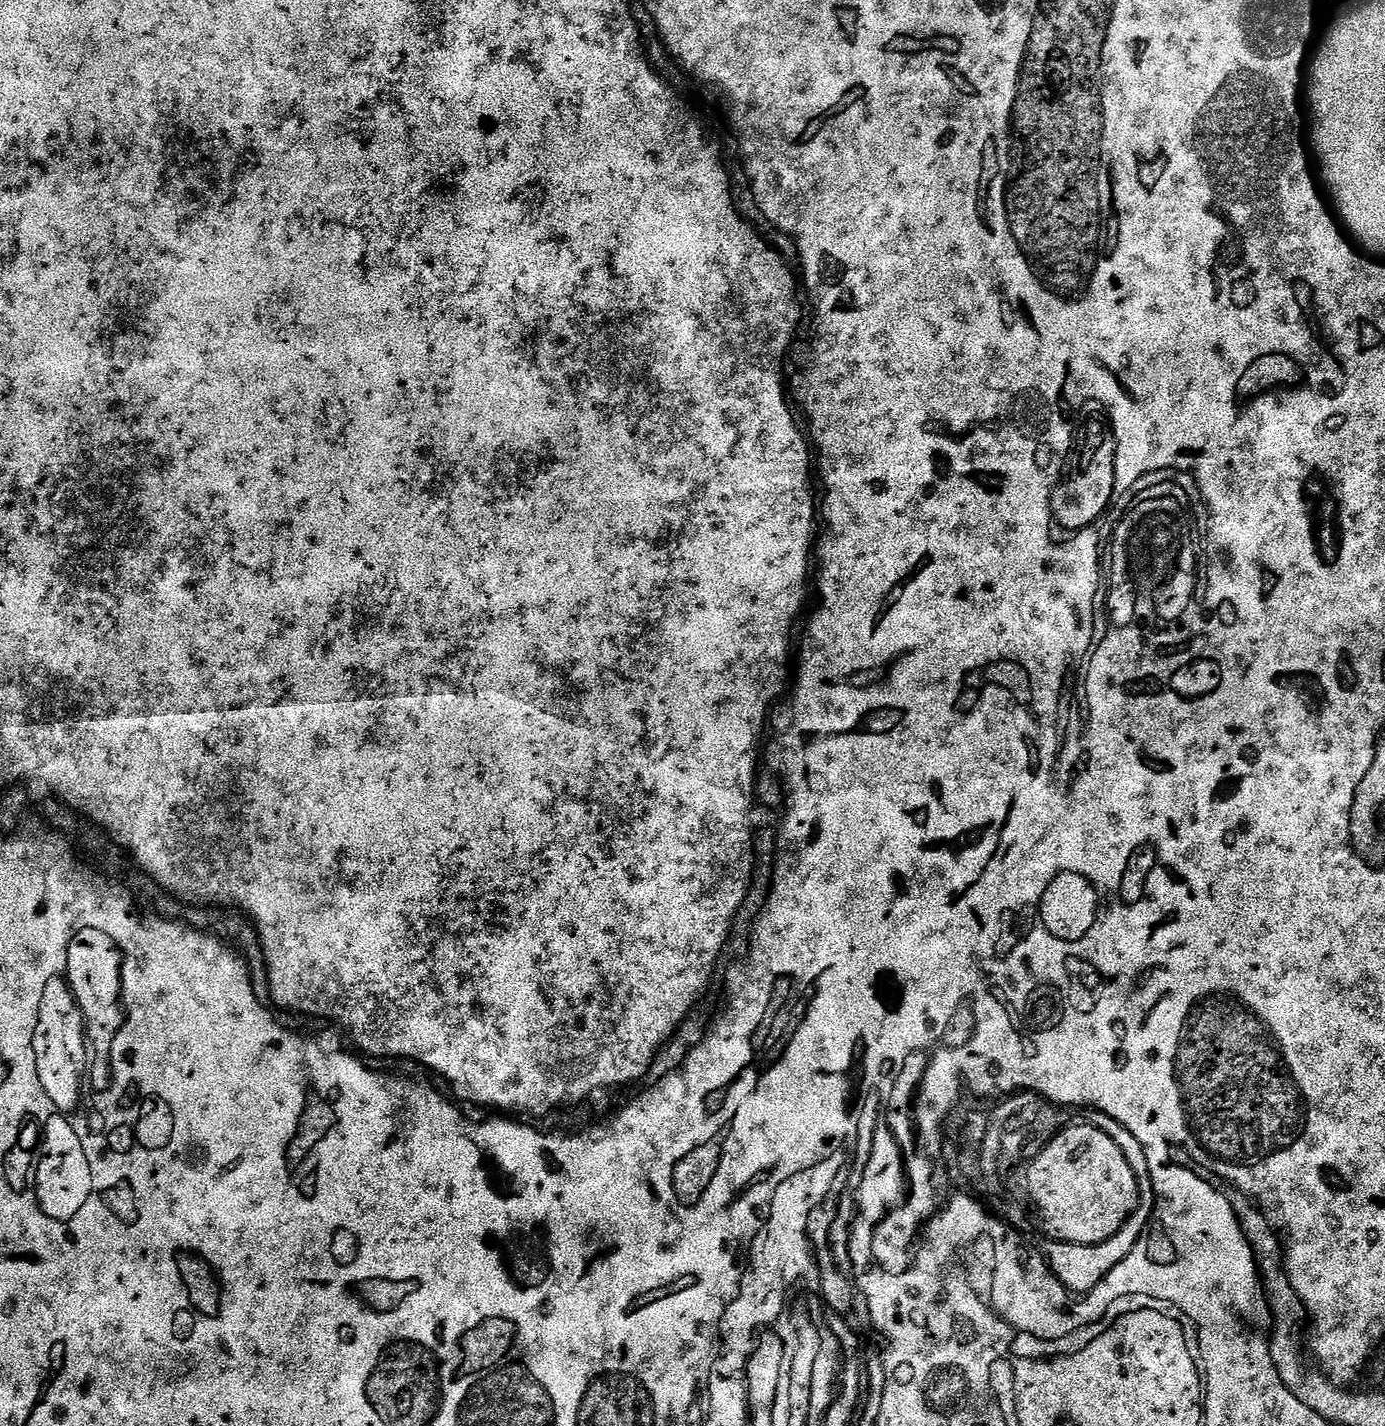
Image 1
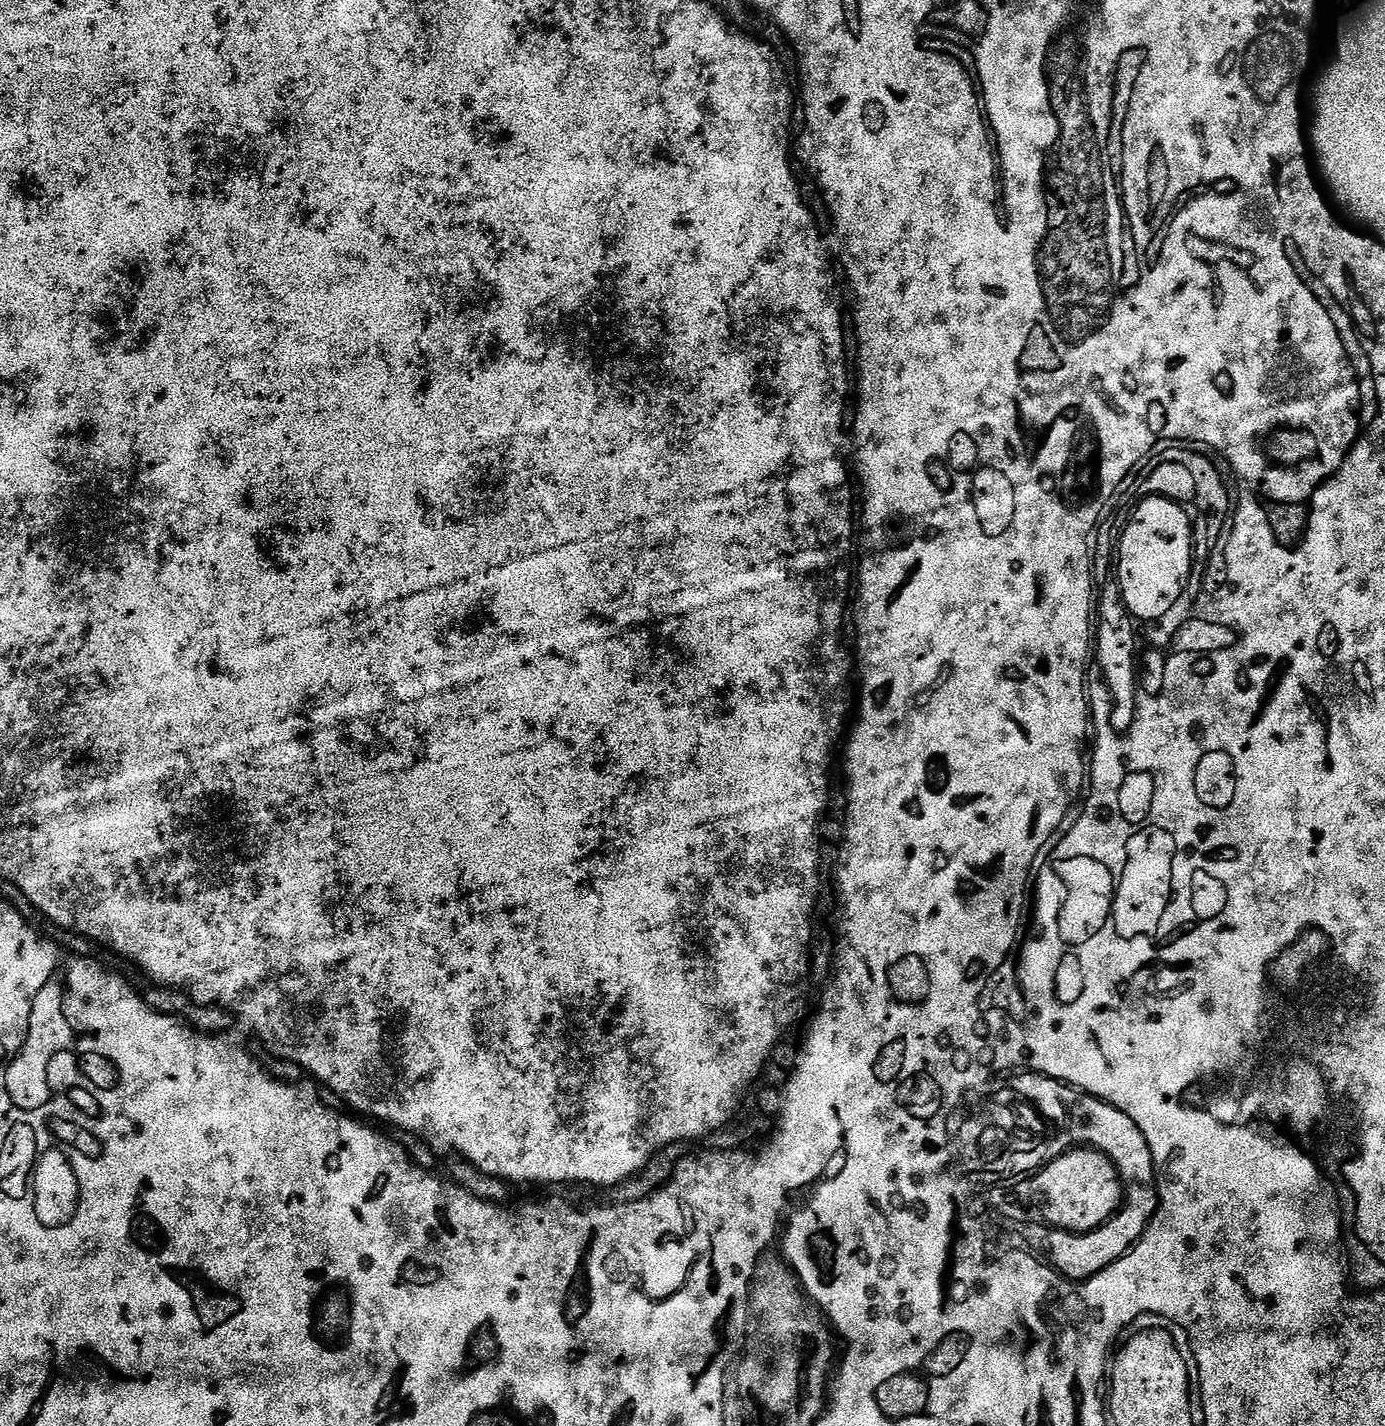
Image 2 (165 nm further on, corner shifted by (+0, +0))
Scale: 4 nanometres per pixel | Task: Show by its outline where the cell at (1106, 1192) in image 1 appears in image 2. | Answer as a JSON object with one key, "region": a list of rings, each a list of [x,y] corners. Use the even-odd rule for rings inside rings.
{"region":[[[1072,1152],[1064,1154],[1064,1160],[1054,1158],[1052,1168],[1042,1170],[1040,1180],[1032,1184],[1032,1200],[1036,1200],[1036,1208],[1052,1220],[1052,1224],[1068,1224],[1068,1228],[1092,1228],[1092,1224],[1106,1222],[1108,1212],[1116,1208],[1116,1175],[1114,1168],[1108,1168],[1108,1160],[1100,1160],[1100,1156],[1092,1156],[1092,1152]]]}

